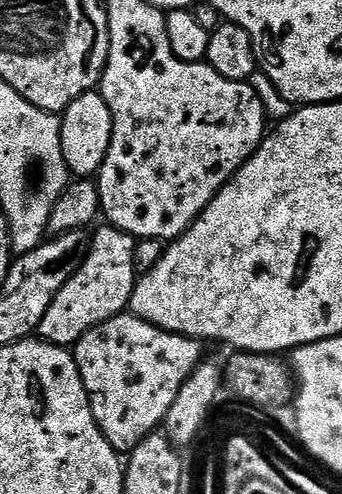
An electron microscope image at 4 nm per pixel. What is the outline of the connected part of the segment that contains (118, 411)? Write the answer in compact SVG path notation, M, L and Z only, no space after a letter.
M130 314L93 326L73 346L93 418L115 451L129 454L166 421L179 388L204 359L200 341L173 334Z

